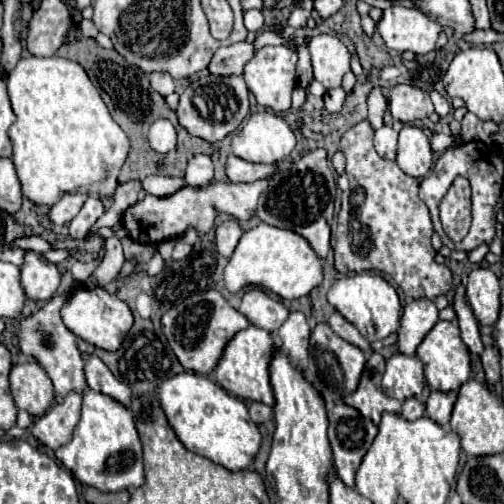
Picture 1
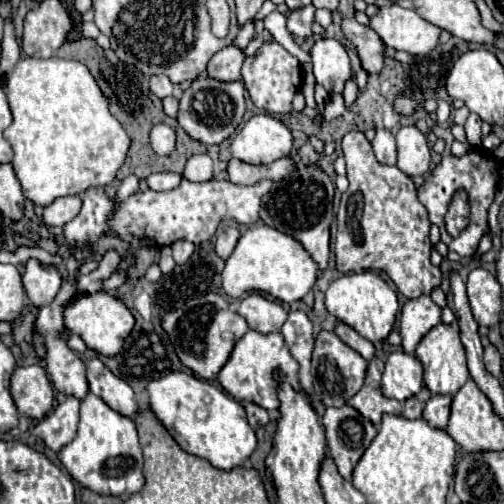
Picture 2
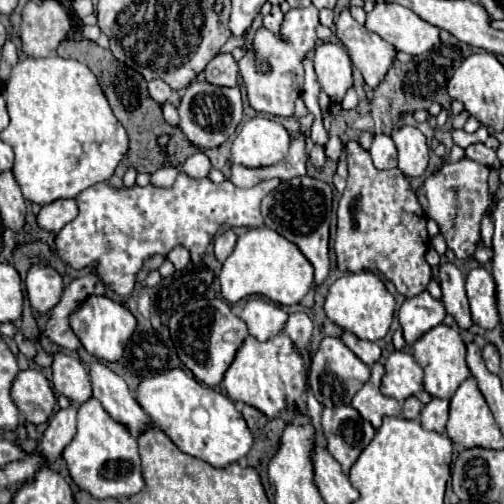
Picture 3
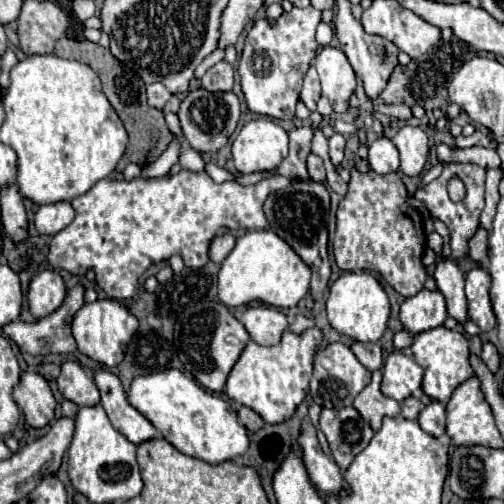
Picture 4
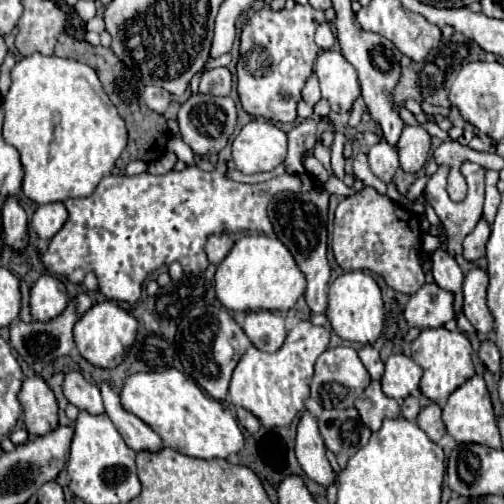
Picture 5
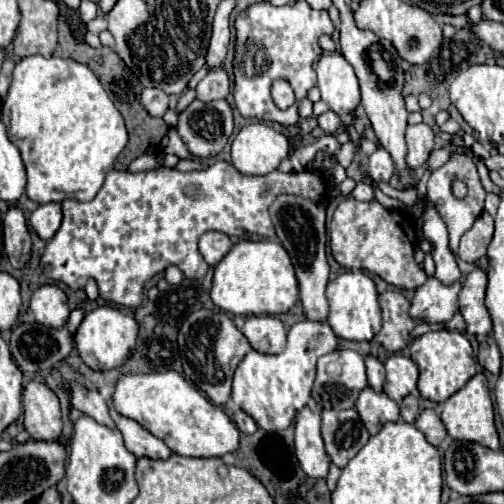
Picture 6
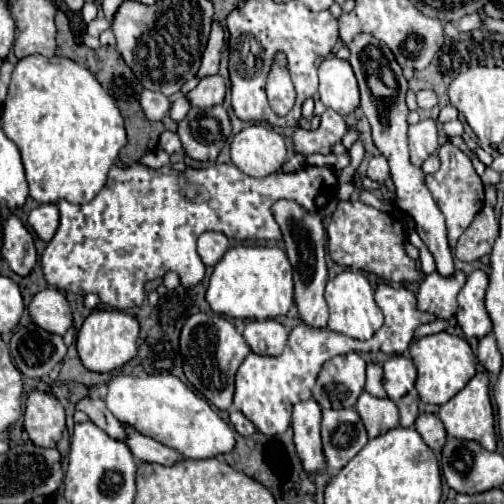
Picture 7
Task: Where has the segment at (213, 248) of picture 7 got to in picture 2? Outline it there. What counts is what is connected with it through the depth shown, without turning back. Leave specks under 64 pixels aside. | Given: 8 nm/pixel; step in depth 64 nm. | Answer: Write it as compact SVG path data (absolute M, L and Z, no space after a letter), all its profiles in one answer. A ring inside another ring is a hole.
M236 226L222 228L222 232L218 232L218 236L216 236L216 254L226 260L234 252L238 238L240 238L240 232Z

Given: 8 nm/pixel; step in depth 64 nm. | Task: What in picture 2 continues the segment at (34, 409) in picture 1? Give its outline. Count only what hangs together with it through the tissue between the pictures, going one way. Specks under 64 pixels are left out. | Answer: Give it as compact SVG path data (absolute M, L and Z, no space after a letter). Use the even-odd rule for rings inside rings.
M18 366L12 374L10 392L16 408L28 418L42 420L54 404L54 390L42 366Z

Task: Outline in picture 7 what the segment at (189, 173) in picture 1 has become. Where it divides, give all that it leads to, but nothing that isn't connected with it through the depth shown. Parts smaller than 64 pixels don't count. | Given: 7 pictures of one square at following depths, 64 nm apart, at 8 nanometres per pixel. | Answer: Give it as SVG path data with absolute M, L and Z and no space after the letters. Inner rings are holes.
M166 130L162 136L160 136L160 148L162 150L166 150L168 154L184 154L184 148L182 148L182 142L180 142L180 138L178 138L178 134L176 132L170 132L170 130Z

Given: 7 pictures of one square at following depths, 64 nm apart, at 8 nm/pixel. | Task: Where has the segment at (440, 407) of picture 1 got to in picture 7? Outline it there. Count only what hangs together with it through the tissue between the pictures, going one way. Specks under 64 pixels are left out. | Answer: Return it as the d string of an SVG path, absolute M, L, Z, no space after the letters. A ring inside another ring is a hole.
M424 412L416 418L414 428L420 432L420 436L424 438L424 442L434 450L440 452L440 448L446 444L446 430L442 420L436 414Z

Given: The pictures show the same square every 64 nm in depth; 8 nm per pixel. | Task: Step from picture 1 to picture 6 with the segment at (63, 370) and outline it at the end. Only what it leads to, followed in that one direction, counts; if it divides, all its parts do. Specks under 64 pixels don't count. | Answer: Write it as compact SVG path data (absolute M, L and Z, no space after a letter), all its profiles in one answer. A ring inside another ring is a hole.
M74 382L74 384L70 384L70 396L72 396L70 398L72 408L80 410L86 416L92 416L100 424L114 426L114 422L108 414L108 402L100 396L98 390L88 390L86 386Z

